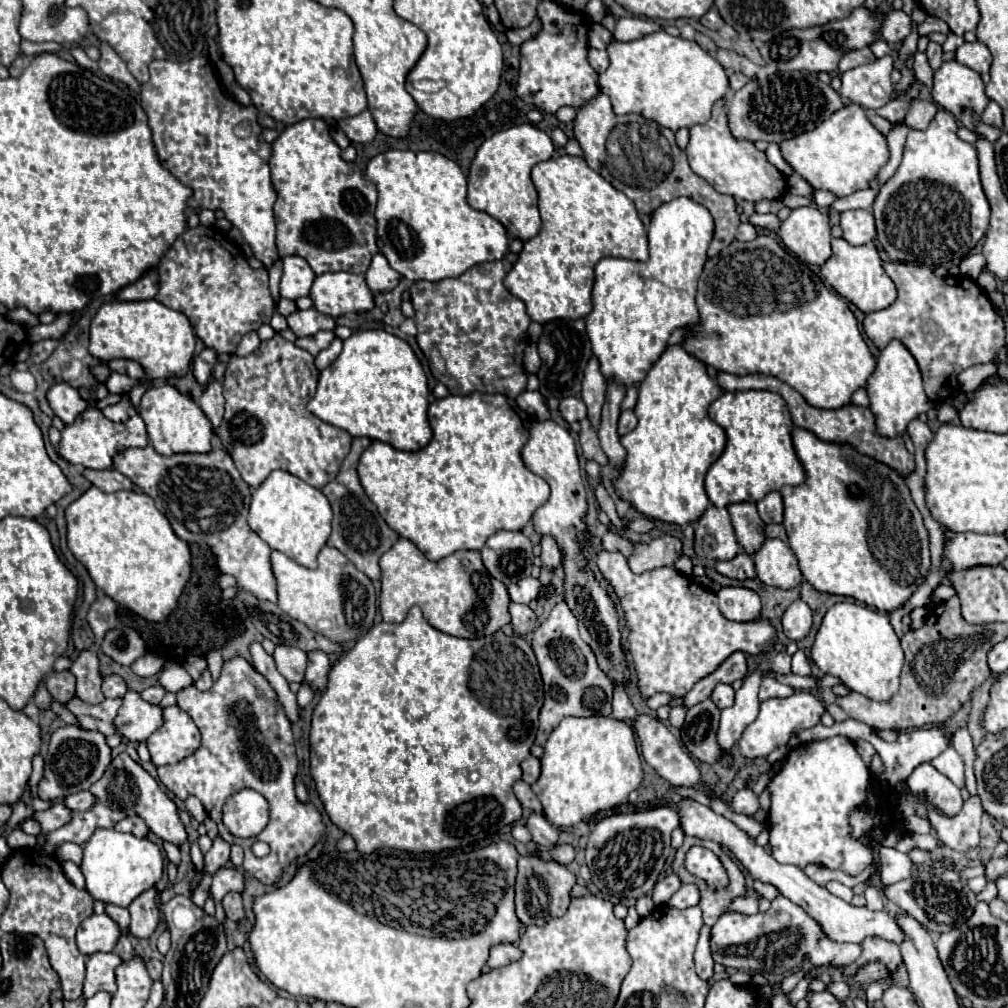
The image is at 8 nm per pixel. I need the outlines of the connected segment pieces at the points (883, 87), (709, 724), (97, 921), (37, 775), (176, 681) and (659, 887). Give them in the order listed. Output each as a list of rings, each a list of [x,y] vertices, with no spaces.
[[[884,56],[870,64],[846,70],[840,76],[842,80],[840,96],[864,108],[872,110],[882,108],[884,104],[890,102],[890,96],[894,92],[894,86],[890,82],[892,70],[894,70],[892,56]]]
[[[704,700],[692,706],[686,714],[682,732],[682,742],[692,756],[700,762],[714,764],[720,758],[720,746],[716,742],[716,730],[720,722],[720,710],[712,700]]]
[[[92,914],[78,926],[76,932],[76,944],[84,956],[96,952],[112,952],[118,938],[118,924],[108,914]]]
[[[38,753],[33,759],[32,774],[29,779],[31,794],[33,796],[37,796],[37,786],[38,782],[42,779],[43,776],[43,767],[44,767],[44,760],[41,754]]]
[[[168,662],[160,672],[160,686],[166,692],[180,692],[182,688],[188,688],[192,684],[194,684],[192,676],[182,666],[176,666],[174,662]]]
[[[670,874],[662,880],[658,880],[658,884],[654,886],[654,892],[652,892],[652,900],[654,904],[662,906],[662,904],[668,904],[670,896],[674,896],[674,892],[678,892],[678,888],[682,886],[678,874]]]

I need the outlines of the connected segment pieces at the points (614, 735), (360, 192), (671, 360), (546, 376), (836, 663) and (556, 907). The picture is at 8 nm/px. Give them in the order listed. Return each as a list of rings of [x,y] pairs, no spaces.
[[[612,716],[564,718],[548,736],[540,758],[542,772],[532,784],[534,794],[544,806],[546,820],[556,828],[570,828],[600,810],[626,802],[626,796],[642,782],[638,756],[634,732],[622,720]]]
[[[320,118],[300,120],[286,126],[272,142],[272,188],[276,190],[274,216],[276,216],[276,246],[280,256],[302,256],[316,274],[324,272],[354,272],[364,274],[370,266],[372,256],[378,252],[376,246],[376,186],[364,178],[356,164],[340,158],[340,146],[330,136],[330,124]]]
[[[682,344],[668,346],[658,362],[650,368],[646,378],[640,382],[640,394],[634,408],[638,426],[620,438],[620,444],[626,448],[626,458],[622,468],[618,470],[618,478],[612,482],[616,494],[622,500],[630,500],[636,512],[646,518],[678,526],[696,522],[704,514],[710,502],[704,490],[704,476],[710,464],[722,454],[722,448],[726,446],[726,434],[708,418],[708,406],[718,396],[720,388],[714,378],[708,376],[704,364],[690,356]]]
[[[552,320],[544,324],[542,336],[538,340],[538,354],[542,358],[542,366],[538,370],[540,380],[540,394],[544,398],[566,398],[566,396],[578,396],[582,386],[584,368],[592,356],[590,340],[584,330],[584,320]]]
[[[840,602],[824,614],[812,646],[812,660],[824,674],[838,676],[846,688],[884,702],[898,692],[904,652],[888,614],[880,614],[862,604]]]
[[[520,856],[518,860],[518,876],[516,876],[516,916],[524,926],[544,926],[550,918],[558,918],[568,910],[570,904],[570,888],[576,884],[574,874],[556,862],[542,862],[536,856]]]

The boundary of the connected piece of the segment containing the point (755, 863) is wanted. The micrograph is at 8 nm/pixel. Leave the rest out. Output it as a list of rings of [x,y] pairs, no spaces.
[[[682,800],[678,804],[678,812],[680,812],[680,818],[682,818],[684,834],[696,836],[696,838],[702,838],[702,840],[712,840],[712,842],[718,842],[724,848],[728,848],[730,854],[742,864],[742,868],[752,876],[752,880],[774,884],[780,890],[782,896],[786,896],[794,904],[802,906],[814,920],[818,920],[818,924],[824,928],[824,932],[834,942],[856,942],[856,944],[860,944],[866,936],[880,936],[880,938],[892,940],[896,944],[902,942],[904,934],[902,934],[902,930],[896,926],[896,922],[890,918],[890,914],[886,910],[872,912],[868,908],[856,908],[856,906],[844,902],[842,898],[836,898],[824,886],[818,886],[816,882],[812,882],[798,866],[776,862],[770,854],[764,852],[764,848],[760,848],[754,842],[752,836],[748,836],[744,830],[740,830],[736,824],[732,824],[724,816],[714,814],[708,806],[698,804],[696,800]]]

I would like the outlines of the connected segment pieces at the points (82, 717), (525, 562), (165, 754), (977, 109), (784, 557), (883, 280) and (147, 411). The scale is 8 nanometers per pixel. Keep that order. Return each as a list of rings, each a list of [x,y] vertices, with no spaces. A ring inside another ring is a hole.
[[[72,698],[66,708],[76,716],[78,726],[84,730],[98,730],[104,736],[114,734],[114,716],[122,706],[122,698],[106,698],[100,704],[86,704],[80,698]]]
[[[498,530],[486,540],[480,554],[486,570],[506,586],[530,576],[534,566],[532,542],[522,532]]]
[[[168,706],[162,710],[162,718],[162,728],[146,740],[152,764],[156,766],[176,764],[200,746],[200,732],[184,710]]]
[[[956,60],[942,62],[934,72],[932,96],[938,106],[952,112],[954,118],[970,130],[974,130],[974,124],[990,102],[980,74]]]
[[[768,538],[752,556],[758,578],[768,586],[794,588],[802,582],[802,572],[798,568],[794,552],[778,538]]]
[[[834,238],[832,256],[822,266],[822,276],[842,298],[852,302],[864,314],[888,308],[896,300],[896,286],[884,272],[878,249],[873,242],[868,242],[864,246],[852,246],[844,238]]]
[[[170,384],[150,386],[142,396],[138,414],[146,422],[148,438],[152,442],[154,450],[162,456],[180,454],[180,452],[210,452],[212,450],[214,430],[212,430],[210,420],[206,418],[206,414],[200,410],[200,406],[190,396],[178,392]]]

